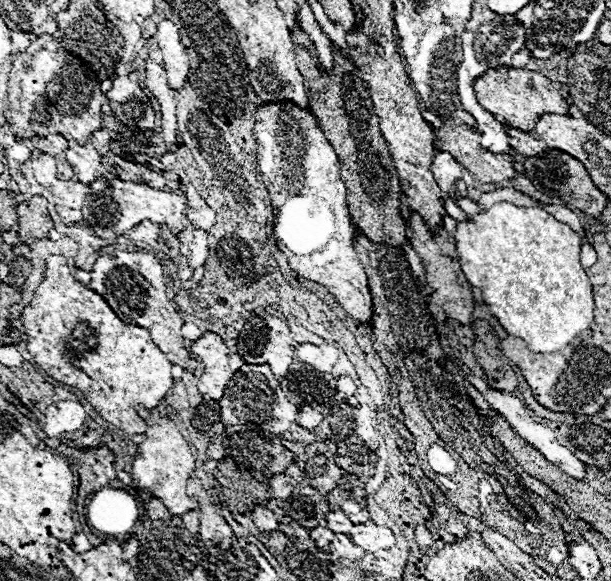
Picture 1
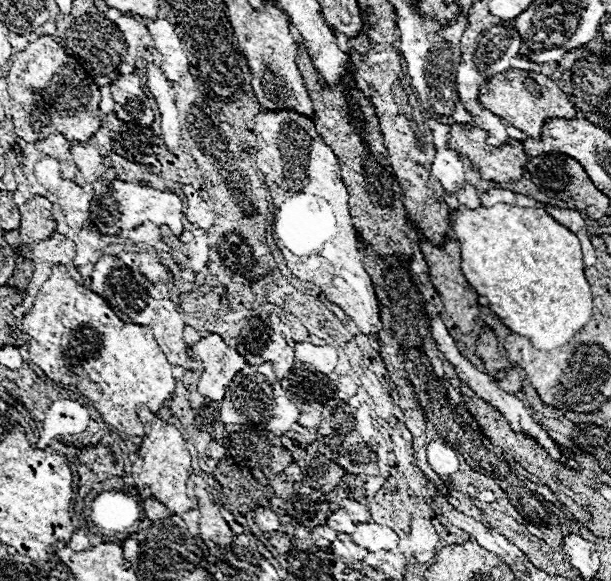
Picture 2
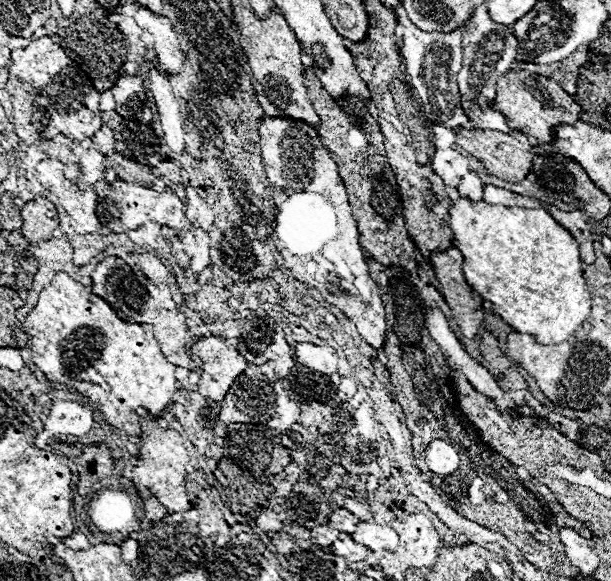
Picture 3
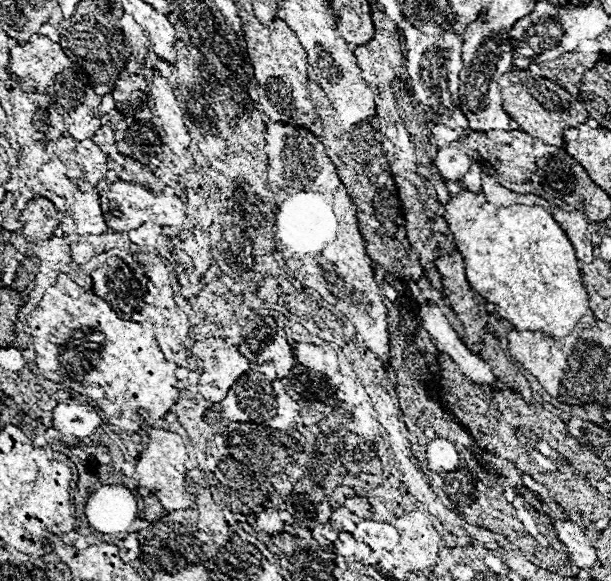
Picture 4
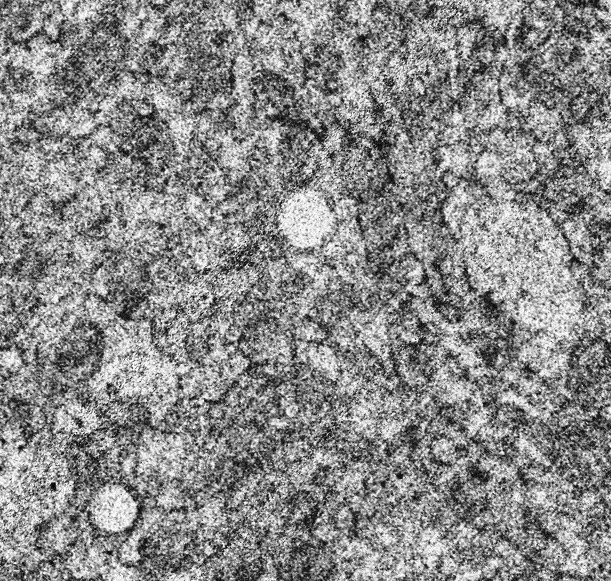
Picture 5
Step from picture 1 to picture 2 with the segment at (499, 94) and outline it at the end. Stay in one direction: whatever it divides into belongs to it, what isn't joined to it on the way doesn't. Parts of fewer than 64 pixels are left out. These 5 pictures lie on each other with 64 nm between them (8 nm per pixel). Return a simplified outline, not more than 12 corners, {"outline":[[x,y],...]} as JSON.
{"outline":[[506,70],[480,102],[540,138],[548,118],[574,118],[568,96],[544,74]]}

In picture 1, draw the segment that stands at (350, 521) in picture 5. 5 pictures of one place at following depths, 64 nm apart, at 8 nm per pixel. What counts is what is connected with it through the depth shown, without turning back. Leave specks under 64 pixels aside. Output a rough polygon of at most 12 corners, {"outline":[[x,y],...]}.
{"outline":[[342,510],[326,514],[328,528],[350,536],[354,524]]}

